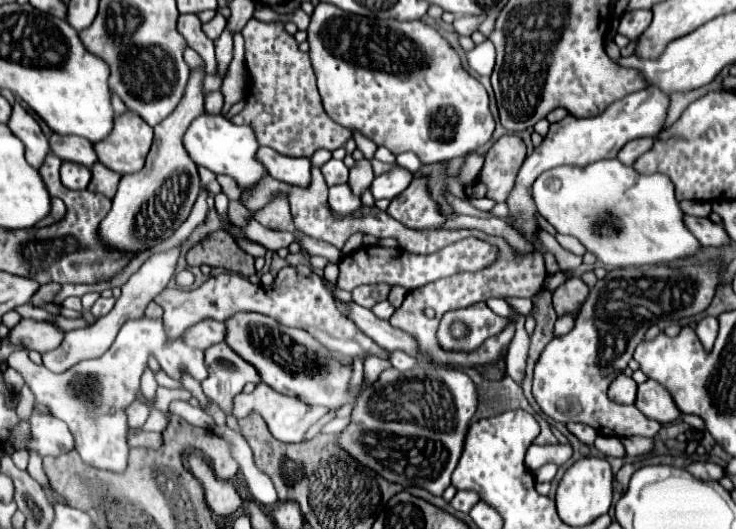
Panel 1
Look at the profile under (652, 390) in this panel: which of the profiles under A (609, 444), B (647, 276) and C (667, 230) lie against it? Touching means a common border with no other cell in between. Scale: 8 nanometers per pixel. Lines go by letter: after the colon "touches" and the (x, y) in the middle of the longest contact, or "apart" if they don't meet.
A: apart
B: touches (645, 415)
C: apart

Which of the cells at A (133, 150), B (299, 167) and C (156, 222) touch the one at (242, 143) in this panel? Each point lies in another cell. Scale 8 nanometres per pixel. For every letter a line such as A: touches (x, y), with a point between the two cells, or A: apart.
A: apart
B: touches (260, 161)
C: touches (183, 137)

